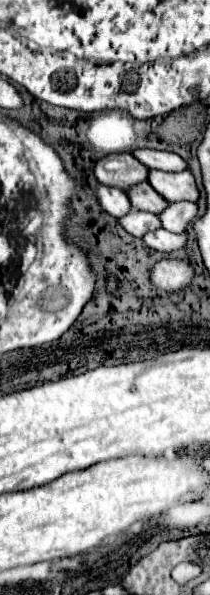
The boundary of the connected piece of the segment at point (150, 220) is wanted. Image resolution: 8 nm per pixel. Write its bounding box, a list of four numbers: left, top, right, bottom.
[118,211,160,237]

